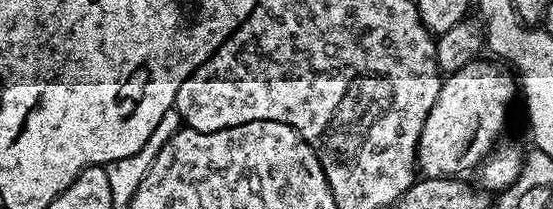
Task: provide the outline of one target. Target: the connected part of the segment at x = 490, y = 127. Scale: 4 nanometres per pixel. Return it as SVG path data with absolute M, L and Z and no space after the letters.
M474 59L455 73L443 77L443 86L437 95L437 103L433 103L433 111L429 111L429 119L425 119L425 127L419 140L419 156L417 169L423 177L459 177L479 166L491 156L500 144L499 136L507 125L507 116L511 113L511 100L517 97L517 81L510 72L498 69L496 62Z

